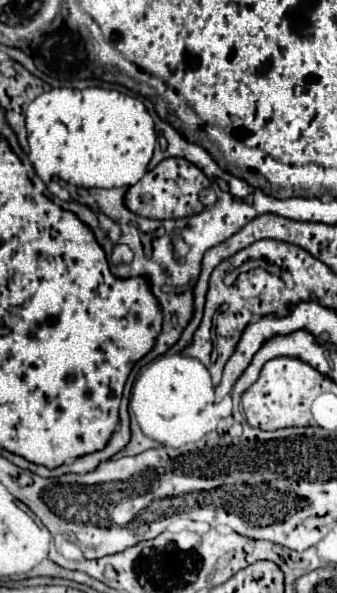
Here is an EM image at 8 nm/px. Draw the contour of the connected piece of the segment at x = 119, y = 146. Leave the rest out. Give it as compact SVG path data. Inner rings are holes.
M54 88L40 94L26 110L26 130L30 162L40 178L58 176L60 180L84 188L132 186L144 174L156 146L156 132L150 114L138 98L104 88Z

